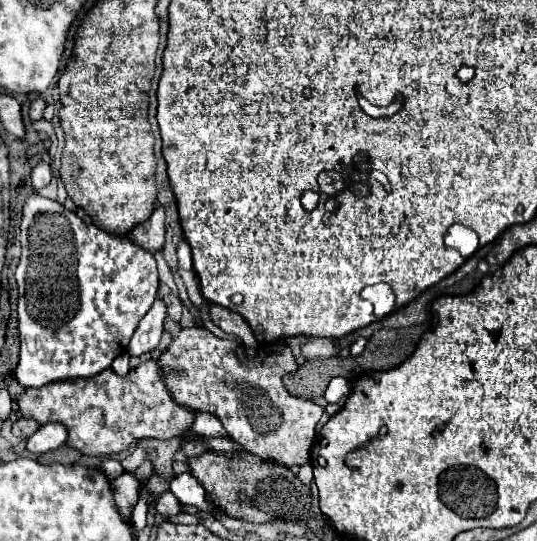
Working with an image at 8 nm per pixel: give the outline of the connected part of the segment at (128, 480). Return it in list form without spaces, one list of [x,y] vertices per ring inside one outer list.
[[[124,473],[120,477],[116,477],[112,481],[112,489],[114,489],[114,499],[116,505],[122,509],[122,513],[126,517],[130,517],[132,509],[138,501],[138,491],[140,491],[140,481],[132,475],[132,473]]]

